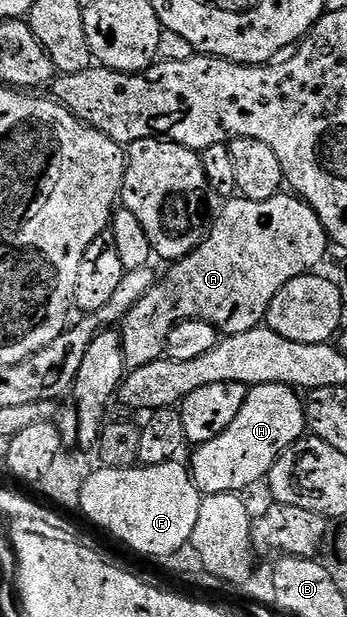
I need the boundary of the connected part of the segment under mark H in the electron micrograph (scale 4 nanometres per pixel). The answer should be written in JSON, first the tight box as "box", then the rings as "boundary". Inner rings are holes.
{"box":[190,384,306,495],"boundary":[[[262,384],[253,386],[248,391],[245,403],[231,421],[230,426],[220,435],[206,443],[197,445],[192,451],[192,462],[190,461],[190,473],[194,484],[200,489],[201,495],[216,493],[244,492],[247,486],[255,482],[263,483],[274,464],[295,444],[299,438],[306,434],[306,402],[293,387],[282,384]]]}

